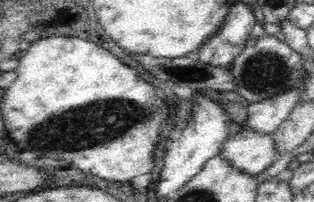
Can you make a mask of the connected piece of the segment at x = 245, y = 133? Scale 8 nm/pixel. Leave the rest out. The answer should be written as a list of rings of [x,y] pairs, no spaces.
[[[241,128],[225,141],[221,154],[233,165],[251,175],[271,167],[279,158],[279,150],[273,133]]]

